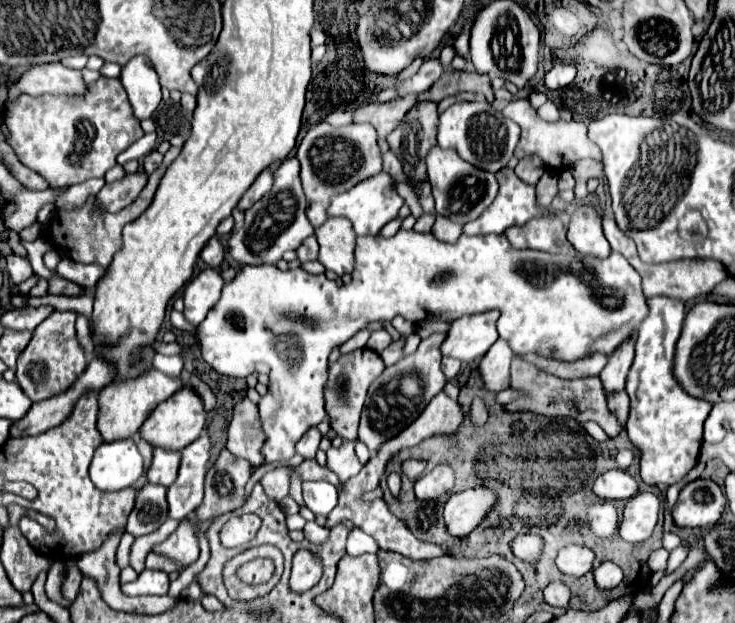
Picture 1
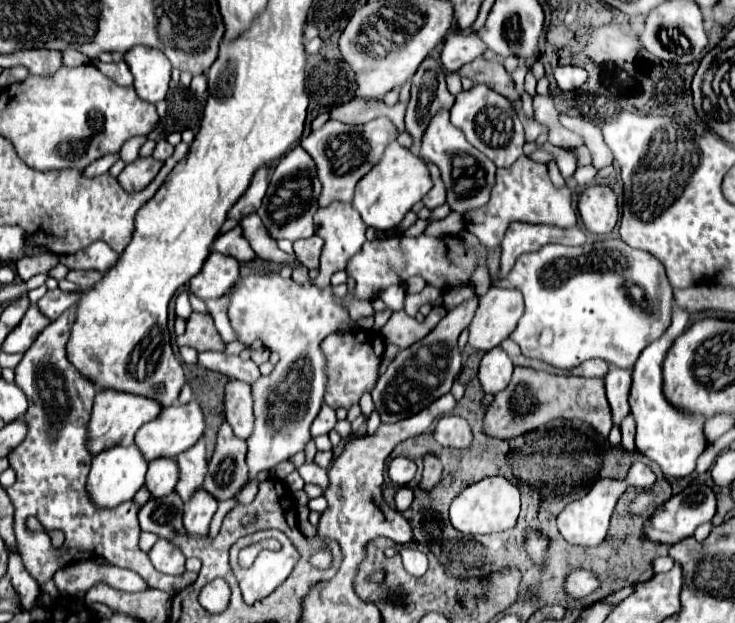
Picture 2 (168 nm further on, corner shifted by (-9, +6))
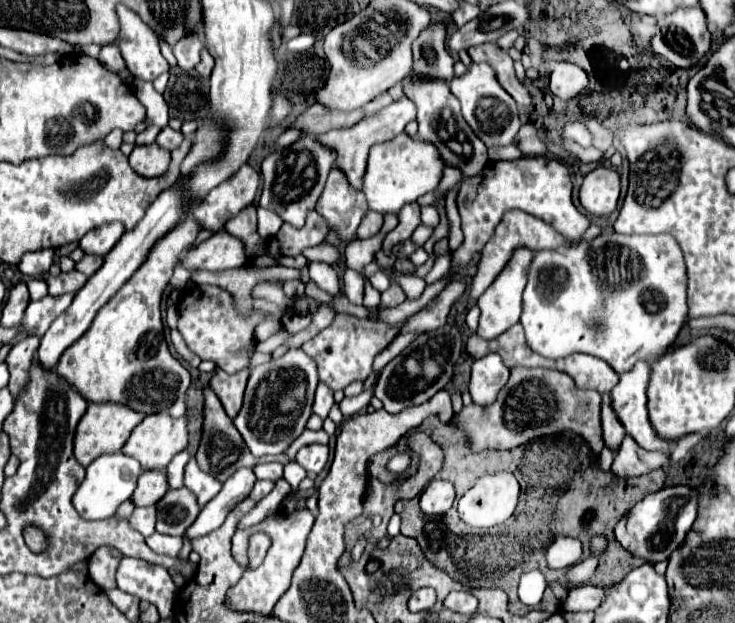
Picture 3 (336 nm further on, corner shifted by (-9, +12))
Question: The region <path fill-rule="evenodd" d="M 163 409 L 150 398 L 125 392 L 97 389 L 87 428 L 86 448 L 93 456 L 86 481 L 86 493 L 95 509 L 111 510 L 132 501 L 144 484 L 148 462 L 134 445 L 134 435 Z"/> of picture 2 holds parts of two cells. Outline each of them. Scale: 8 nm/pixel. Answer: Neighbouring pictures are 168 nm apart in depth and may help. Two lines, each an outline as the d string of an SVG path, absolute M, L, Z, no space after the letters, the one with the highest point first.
M97 389L87 428L86 448L91 456L100 454L114 446L128 447L134 443L136 432L147 422L157 418L163 409L150 398L139 397L125 392L115 392L109 389Z
M134 443L128 447L114 446L93 456L86 481L86 493L95 509L111 510L124 502L132 501L144 484L148 462Z

